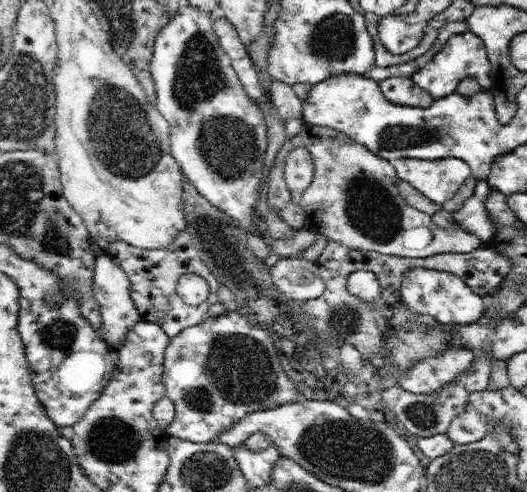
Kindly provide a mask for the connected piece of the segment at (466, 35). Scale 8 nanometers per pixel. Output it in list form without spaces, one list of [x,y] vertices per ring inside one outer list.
[[[470,31],[454,34],[449,37],[446,45],[426,66],[421,67],[411,75],[414,83],[425,89],[434,99],[444,97],[457,91],[457,85],[465,77],[474,77],[478,80],[481,89],[487,90],[492,85],[491,66],[485,51],[483,41]]]

